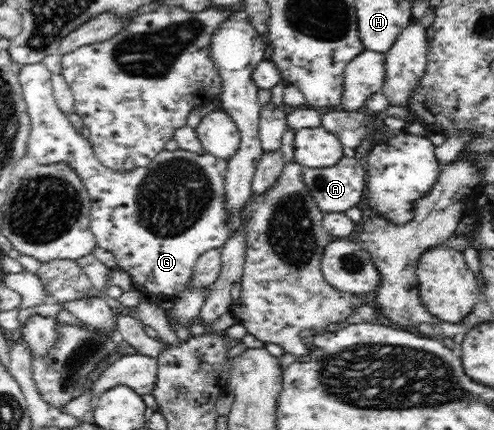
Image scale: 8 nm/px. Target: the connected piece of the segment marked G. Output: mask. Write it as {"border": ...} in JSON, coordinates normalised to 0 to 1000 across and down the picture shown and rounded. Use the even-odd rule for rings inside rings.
{"border":[[[89,147],[53,149],[40,158],[36,181],[63,293],[51,353],[77,381],[134,379],[166,416],[182,458],[182,535],[194,551],[196,572],[231,593],[237,623],[267,644],[271,672],[294,695],[320,702],[332,688],[354,693],[381,672],[401,598],[429,577],[447,579],[468,547],[455,442],[462,370],[429,356],[395,356],[381,347],[332,347],[296,388],[271,391],[263,400],[233,400],[206,386],[178,323],[152,305],[132,260],[117,251],[103,170]]]}

